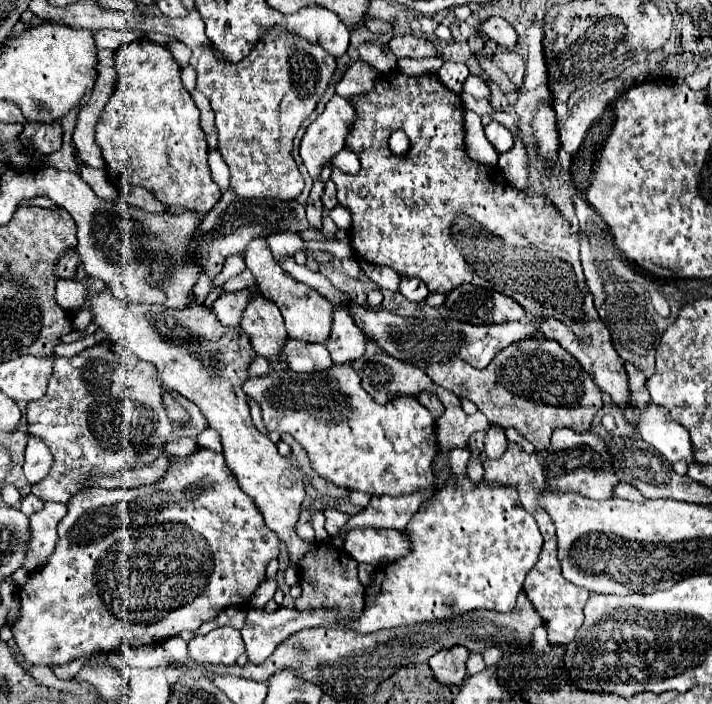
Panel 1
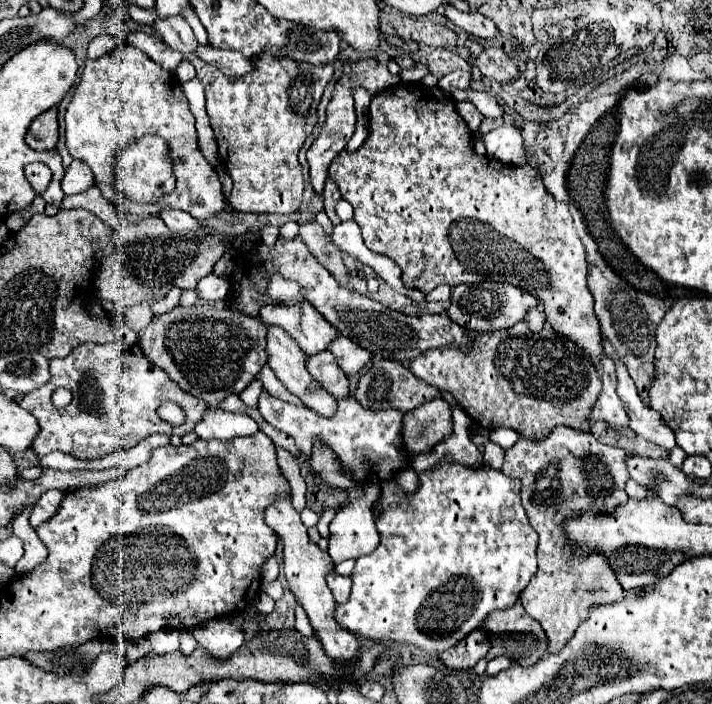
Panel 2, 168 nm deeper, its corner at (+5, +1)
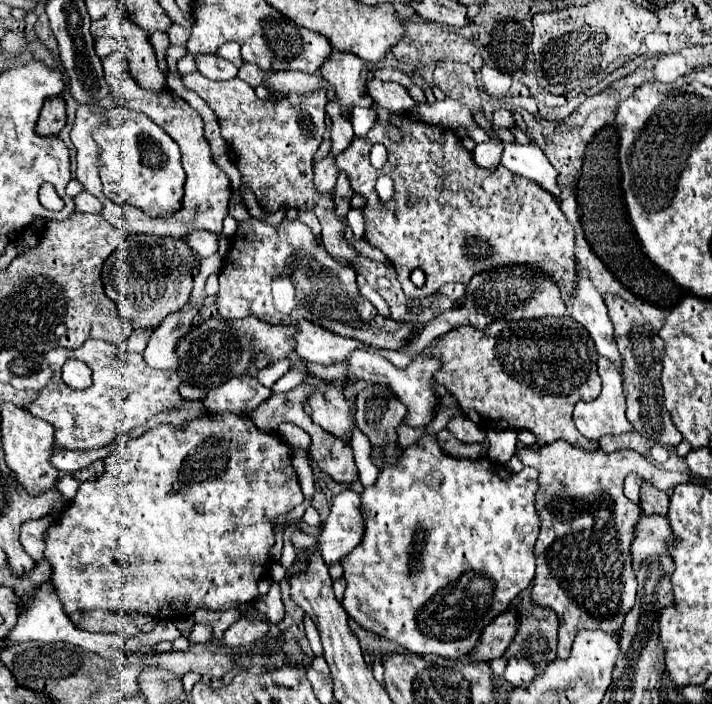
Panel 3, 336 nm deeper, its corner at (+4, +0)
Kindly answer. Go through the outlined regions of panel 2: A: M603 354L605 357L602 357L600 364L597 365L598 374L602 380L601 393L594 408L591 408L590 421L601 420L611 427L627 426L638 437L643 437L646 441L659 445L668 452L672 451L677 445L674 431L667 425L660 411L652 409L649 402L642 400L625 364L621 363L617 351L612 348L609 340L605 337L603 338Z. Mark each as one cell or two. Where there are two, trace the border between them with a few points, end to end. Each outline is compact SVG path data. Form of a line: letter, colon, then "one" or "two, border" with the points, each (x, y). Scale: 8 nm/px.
A: two, border (605, 356), (614, 361), (616, 394), (627, 415), (627, 426)

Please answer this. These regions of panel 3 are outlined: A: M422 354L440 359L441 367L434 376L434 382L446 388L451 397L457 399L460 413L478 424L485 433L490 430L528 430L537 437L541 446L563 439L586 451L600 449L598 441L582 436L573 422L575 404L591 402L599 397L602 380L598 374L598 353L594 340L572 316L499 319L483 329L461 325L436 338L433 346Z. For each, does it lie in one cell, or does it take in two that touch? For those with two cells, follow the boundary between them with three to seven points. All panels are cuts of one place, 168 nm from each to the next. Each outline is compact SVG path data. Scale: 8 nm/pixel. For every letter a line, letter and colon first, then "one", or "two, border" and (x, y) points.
A: one

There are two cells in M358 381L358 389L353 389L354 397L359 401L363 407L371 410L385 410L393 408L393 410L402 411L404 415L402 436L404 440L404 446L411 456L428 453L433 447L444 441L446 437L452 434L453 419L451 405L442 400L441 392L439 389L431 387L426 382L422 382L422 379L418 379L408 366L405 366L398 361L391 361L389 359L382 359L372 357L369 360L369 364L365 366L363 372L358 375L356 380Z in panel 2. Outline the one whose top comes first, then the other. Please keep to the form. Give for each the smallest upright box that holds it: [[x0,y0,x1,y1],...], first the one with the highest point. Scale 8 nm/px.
[[353,357,441,414],[402,398,452,456]]

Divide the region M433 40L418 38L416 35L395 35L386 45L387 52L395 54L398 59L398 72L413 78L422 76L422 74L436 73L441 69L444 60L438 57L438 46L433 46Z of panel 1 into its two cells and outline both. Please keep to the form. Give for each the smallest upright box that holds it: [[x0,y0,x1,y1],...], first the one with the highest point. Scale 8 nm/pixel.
[[386,35,438,59],[398,56,444,78]]

